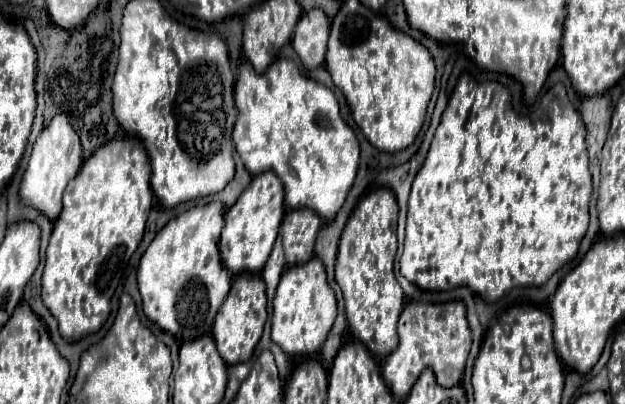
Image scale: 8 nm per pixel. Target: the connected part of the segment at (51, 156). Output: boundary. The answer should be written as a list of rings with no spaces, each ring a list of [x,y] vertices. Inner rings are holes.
[[[55,115],[33,145],[33,153],[19,189],[23,203],[43,211],[51,221],[55,221],[57,215],[61,213],[61,195],[67,183],[79,173],[81,165],[83,165],[83,149],[79,143],[79,135],[71,127],[67,115]]]

